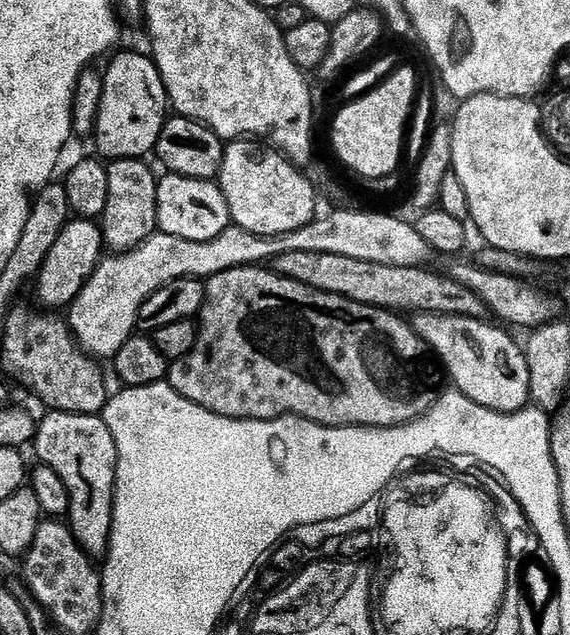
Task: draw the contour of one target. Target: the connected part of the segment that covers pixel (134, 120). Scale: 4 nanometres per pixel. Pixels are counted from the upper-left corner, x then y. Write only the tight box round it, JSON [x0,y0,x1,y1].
[93,50,169,160]

